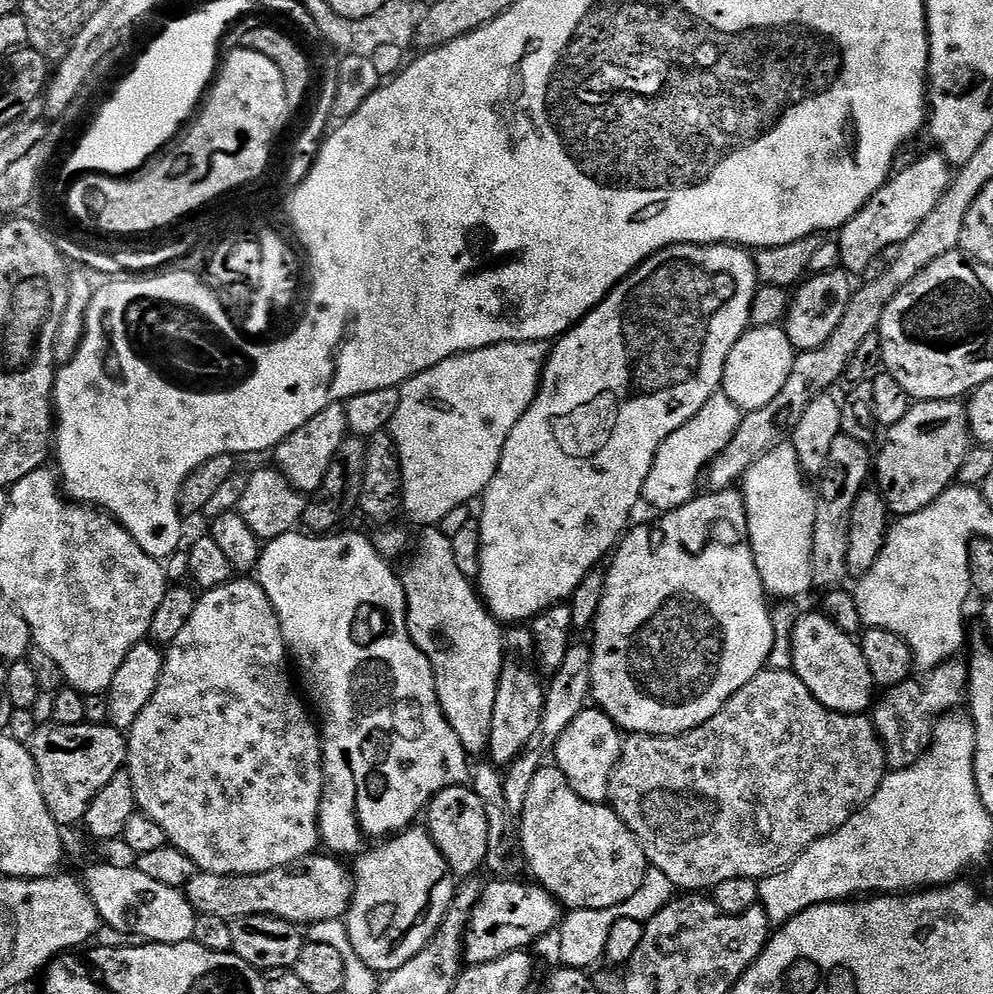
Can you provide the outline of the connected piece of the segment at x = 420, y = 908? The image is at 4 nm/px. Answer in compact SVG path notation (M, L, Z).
M417 826L409 827L407 830L397 832L391 838L385 839L377 848L372 848L369 852L364 852L356 860L356 872L354 868L354 883L352 886L352 904L348 907L348 915L346 923L348 926L348 933L350 934L350 946L354 946L354 954L358 954L358 958L362 958L362 962L366 962L366 966L370 966L370 970L377 974L390 974L394 970L398 970L402 966L406 966L406 962L410 962L410 958L414 958L424 949L430 942L430 938L436 932L436 927L440 925L442 916L438 911L424 912L432 904L432 895L436 892L436 887L443 882L444 879L449 879L450 873L448 871L448 863L446 858L442 858L442 854L438 850L438 846L434 846L432 837L428 835L423 827Z

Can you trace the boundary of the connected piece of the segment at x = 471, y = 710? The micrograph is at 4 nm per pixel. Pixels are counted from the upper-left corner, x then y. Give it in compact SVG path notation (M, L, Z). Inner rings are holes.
M428 526L421 532L424 533L420 536L420 545L417 546L408 569L402 572L408 607L408 633L414 646L418 646L418 650L422 650L422 654L426 654L430 662L436 679L438 702L454 734L458 734L458 738L465 742L484 742L488 739L488 731L494 718L494 698L498 692L498 678L502 674L506 632L500 621L495 620L484 605L473 581L458 570L458 565L454 562L452 537L442 534L439 526Z

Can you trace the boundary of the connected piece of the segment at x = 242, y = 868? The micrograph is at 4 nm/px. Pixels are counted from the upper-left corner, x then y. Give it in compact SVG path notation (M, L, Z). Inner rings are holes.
M233 578L222 586L207 589L197 599L194 614L190 614L190 622L186 622L186 627L179 632L178 638L174 638L174 642L167 645L164 669L154 690L154 698L146 702L146 710L138 714L138 722L134 722L134 726L127 729L126 771L134 786L137 809L154 822L158 822L158 826L168 835L168 844L193 860L199 871L223 876L253 876L255 872L274 870L303 856L313 855L321 843L317 816L324 789L322 732L317 725L316 728L312 725L312 720L304 709L305 701L301 693L292 689L288 668L290 672L288 649L284 647L278 614L270 598L266 598L266 590L262 590L262 586L255 579Z

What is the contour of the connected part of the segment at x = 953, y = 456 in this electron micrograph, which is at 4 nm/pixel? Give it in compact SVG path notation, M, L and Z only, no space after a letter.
M922 400L909 407L906 418L894 427L887 429L888 436L879 445L880 456L874 460L874 480L884 495L888 511L899 518L918 514L930 502L934 502L946 489L953 487L956 475L964 468L968 460L968 447L973 447L972 427L968 425L968 410L960 400Z

